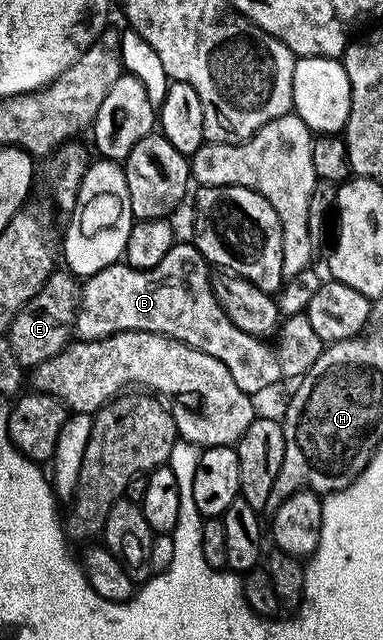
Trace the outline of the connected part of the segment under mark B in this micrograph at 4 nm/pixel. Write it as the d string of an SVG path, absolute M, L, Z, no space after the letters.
M179 241L168 252L168 256L164 256L164 260L160 260L160 264L156 264L156 268L151 270L137 270L125 264L115 264L85 279L80 286L81 305L78 308L73 333L83 342L93 342L129 330L156 332L175 338L188 343L200 352L208 352L208 356L216 356L216 360L220 360L220 364L224 364L228 372L232 372L232 380L236 380L242 391L251 396L258 396L261 390L276 385L285 370L287 376L294 378L293 380L301 379L302 375L308 372L308 368L312 368L312 364L320 360L324 349L324 343L320 340L320 336L316 336L316 331L312 329L312 324L306 319L305 313L289 315L281 323L276 334L278 350L274 346L269 346L271 344L269 341L252 336L248 332L240 332L240 328L232 324L232 320L228 318L212 292L211 267L198 251L198 247L189 241L186 242Z

